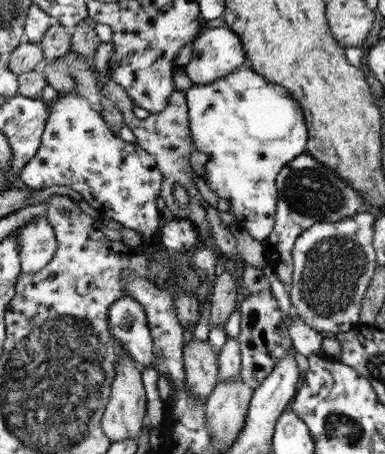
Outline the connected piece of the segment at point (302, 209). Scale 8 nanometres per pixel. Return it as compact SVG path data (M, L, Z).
M308 153L299 155L277 175L275 184L278 201L275 224L270 236L261 242L269 264L273 266L276 275L288 289L293 278L293 248L298 237L311 225L340 221L356 215L358 209L366 205L358 190L344 180L338 179L334 171L326 169L310 156Z

